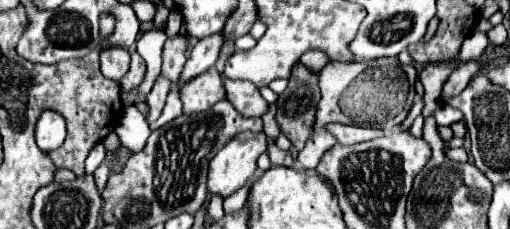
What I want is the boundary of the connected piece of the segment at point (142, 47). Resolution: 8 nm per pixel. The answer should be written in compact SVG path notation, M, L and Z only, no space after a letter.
M155 28L141 34L141 38L137 40L137 52L145 60L147 72L145 72L145 78L139 84L139 88L135 88L133 92L125 92L125 96L123 96L125 106L133 106L135 102L145 100L147 94L151 92L151 88L155 86L155 82L157 82L157 78L161 74L161 48L163 48L165 40L167 40L165 32L155 30Z

